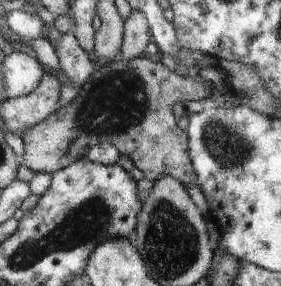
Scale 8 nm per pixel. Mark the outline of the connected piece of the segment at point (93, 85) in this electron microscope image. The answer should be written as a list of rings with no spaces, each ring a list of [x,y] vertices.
[[[146,55],[130,61],[110,61],[95,70],[70,105],[20,135],[25,146],[21,165],[34,173],[52,176],[78,160],[85,160],[94,146],[112,144],[152,183],[171,177],[184,187],[198,186],[191,162],[190,138],[176,126],[172,108],[176,102],[206,99],[211,93],[212,82],[200,76],[178,76],[162,62],[154,63]]]

